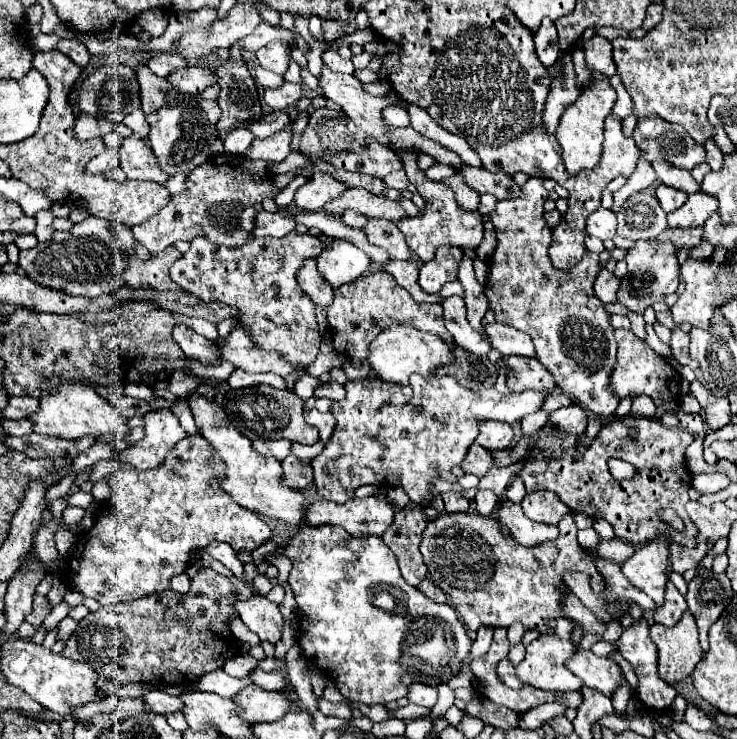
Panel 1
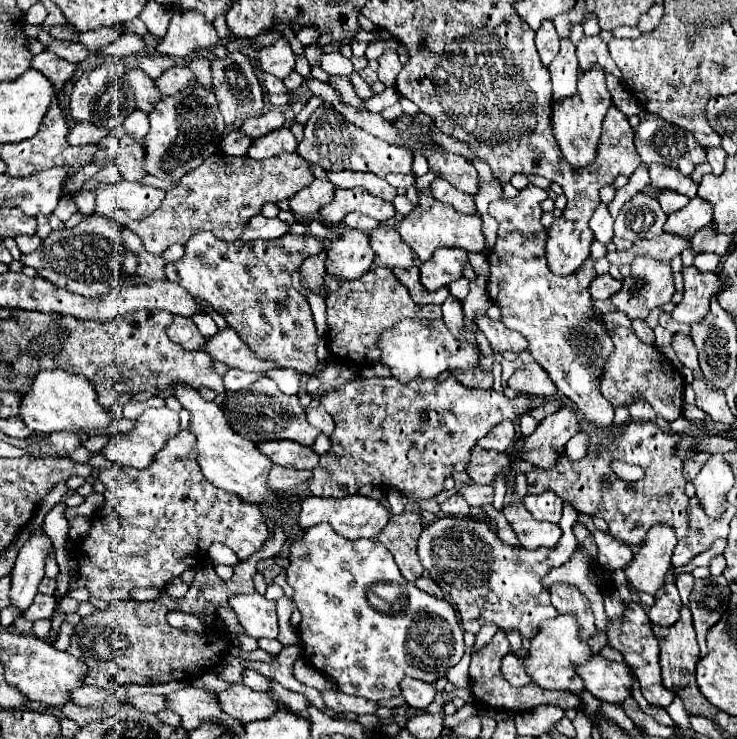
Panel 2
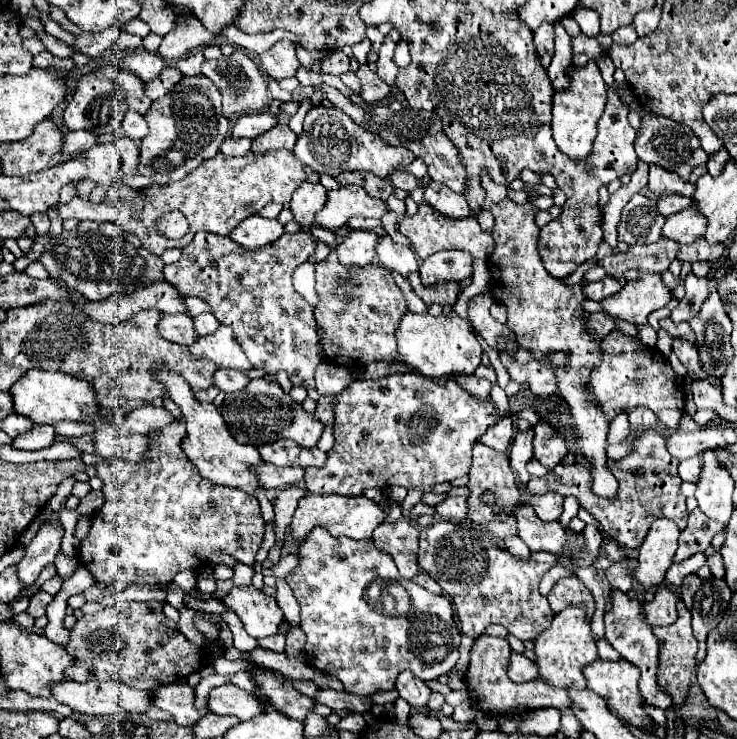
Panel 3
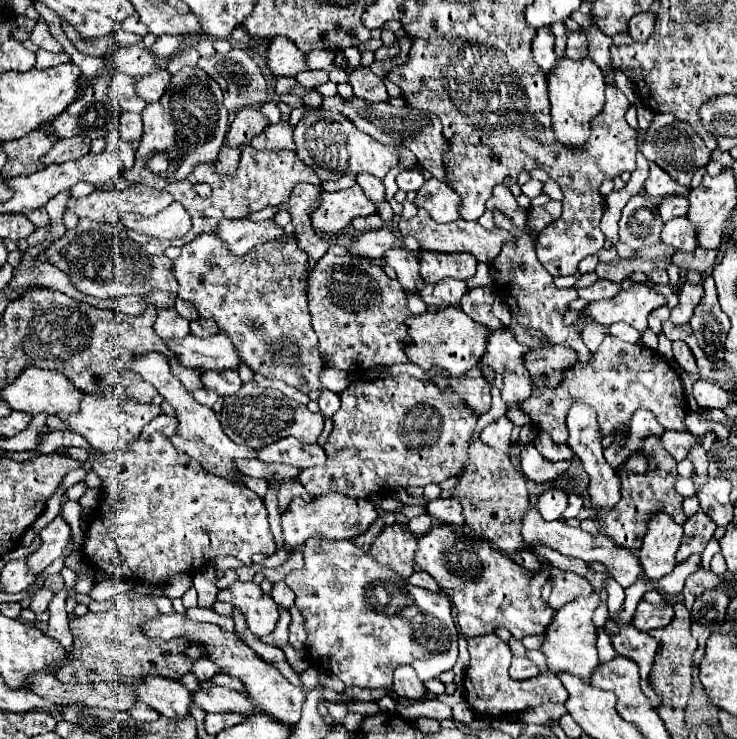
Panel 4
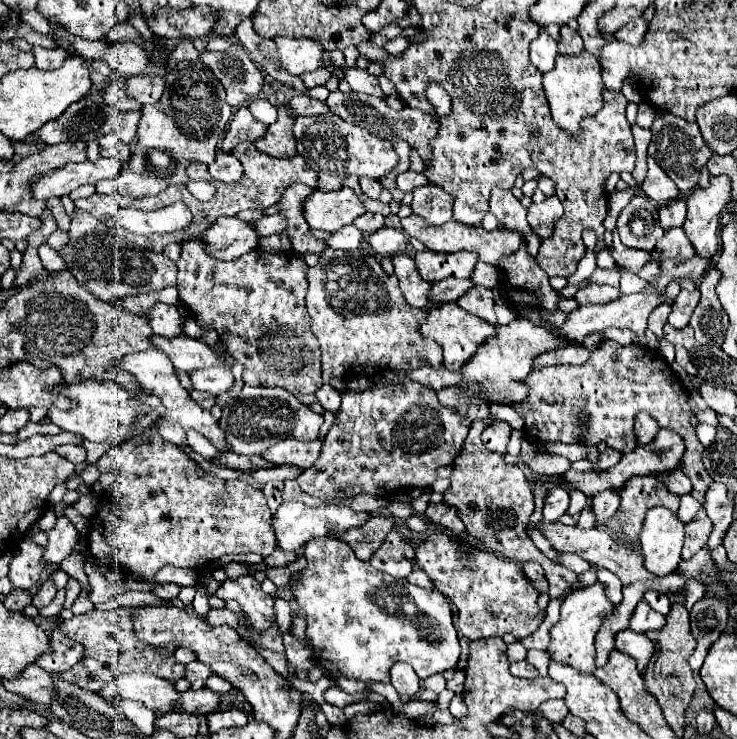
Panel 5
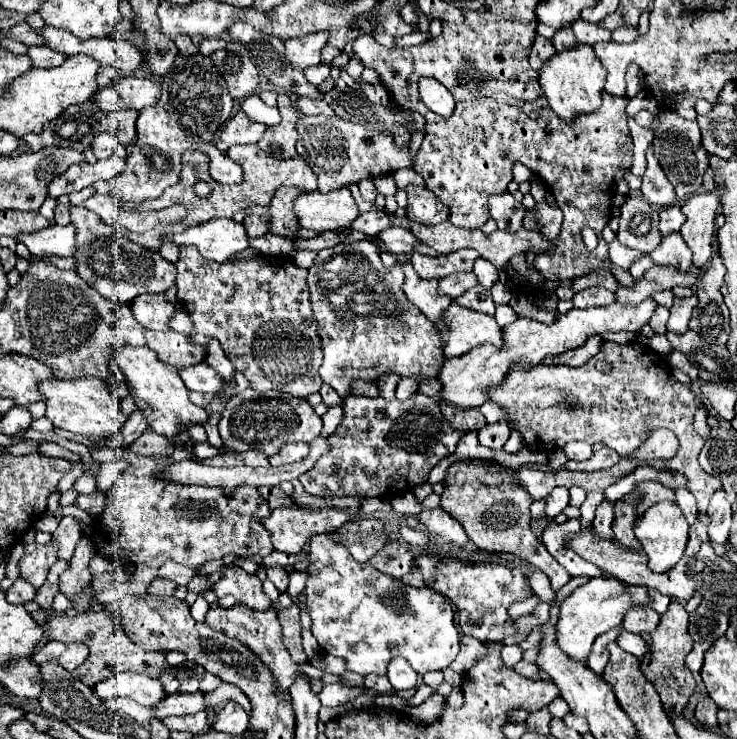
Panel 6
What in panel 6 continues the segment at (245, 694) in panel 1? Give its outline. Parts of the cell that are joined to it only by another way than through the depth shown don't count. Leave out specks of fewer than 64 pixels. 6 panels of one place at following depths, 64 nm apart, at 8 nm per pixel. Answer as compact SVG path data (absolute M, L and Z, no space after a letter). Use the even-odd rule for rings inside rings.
M202 692L196 694L172 694L164 698L154 708L154 715L163 720L170 714L194 714L198 710L206 710L206 704L202 700Z

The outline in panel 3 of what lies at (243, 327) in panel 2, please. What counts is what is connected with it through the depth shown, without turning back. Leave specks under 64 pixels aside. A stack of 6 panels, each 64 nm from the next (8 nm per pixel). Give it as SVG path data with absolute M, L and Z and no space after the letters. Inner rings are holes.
M196 232L194 240L182 250L182 258L164 268L164 276L170 284L180 288L180 294L184 298L196 296L204 300L212 308L216 320L222 326L230 326L234 330L240 348L244 348L244 354L248 356L254 368L264 370L266 374L278 374L284 370L288 372L288 378L294 386L304 386L306 390L310 390L316 386L314 372L320 364L318 334L316 334L312 306L294 290L292 274L302 262L308 260L312 252L314 252L314 242L312 236L308 236L306 232L296 232L296 234L284 232L280 240L256 250L244 250L226 236L216 236L212 232Z

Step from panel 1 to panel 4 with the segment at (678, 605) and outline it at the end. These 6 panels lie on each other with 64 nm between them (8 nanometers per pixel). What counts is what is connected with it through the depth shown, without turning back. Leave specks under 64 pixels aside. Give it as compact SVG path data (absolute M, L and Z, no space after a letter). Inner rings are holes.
M640 600L632 624L634 624L634 628L638 628L642 632L650 632L650 630L668 626L670 620L672 620L672 616L674 616L672 604L666 606L666 608L656 608L656 606L648 604L646 600Z

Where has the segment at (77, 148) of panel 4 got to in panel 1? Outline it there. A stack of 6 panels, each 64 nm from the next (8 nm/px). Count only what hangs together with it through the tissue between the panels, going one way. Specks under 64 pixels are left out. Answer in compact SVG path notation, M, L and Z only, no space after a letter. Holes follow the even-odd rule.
M78 116L74 124L74 136L76 140L92 140L92 138L102 138L104 134L112 132L114 124L110 120L98 120L92 116Z

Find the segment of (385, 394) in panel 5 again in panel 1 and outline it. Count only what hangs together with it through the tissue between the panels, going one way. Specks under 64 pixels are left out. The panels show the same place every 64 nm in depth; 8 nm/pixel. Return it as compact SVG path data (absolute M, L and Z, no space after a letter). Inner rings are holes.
M368 376L344 384L346 398L334 402L330 412L336 418L334 434L324 450L312 460L314 488L320 498L346 502L364 484L402 486L416 504L434 500L434 480L442 480L438 470L452 470L464 462L468 448L480 432L484 420L514 424L526 414L540 410L546 392L524 390L504 396L496 388L468 390L452 376L410 376L410 384L388 384Z

